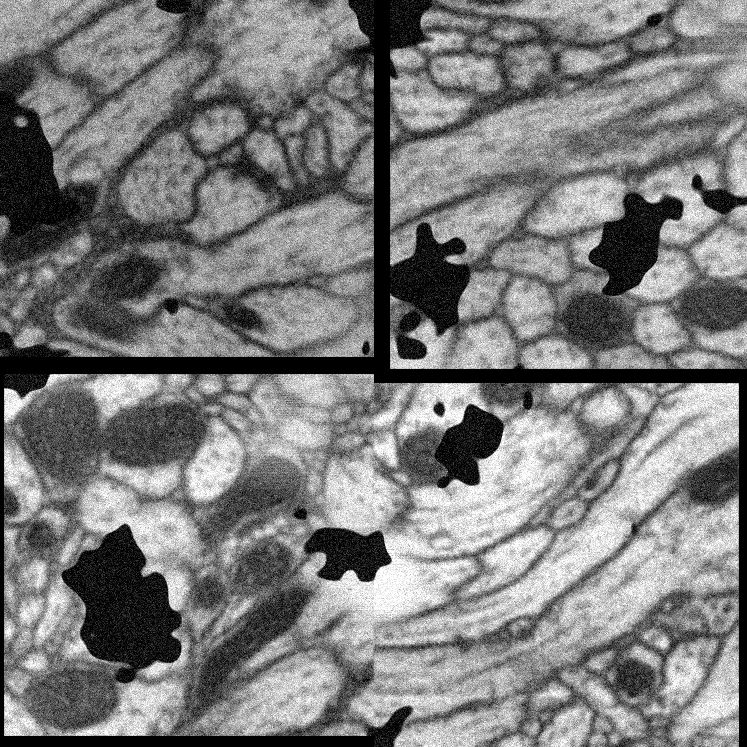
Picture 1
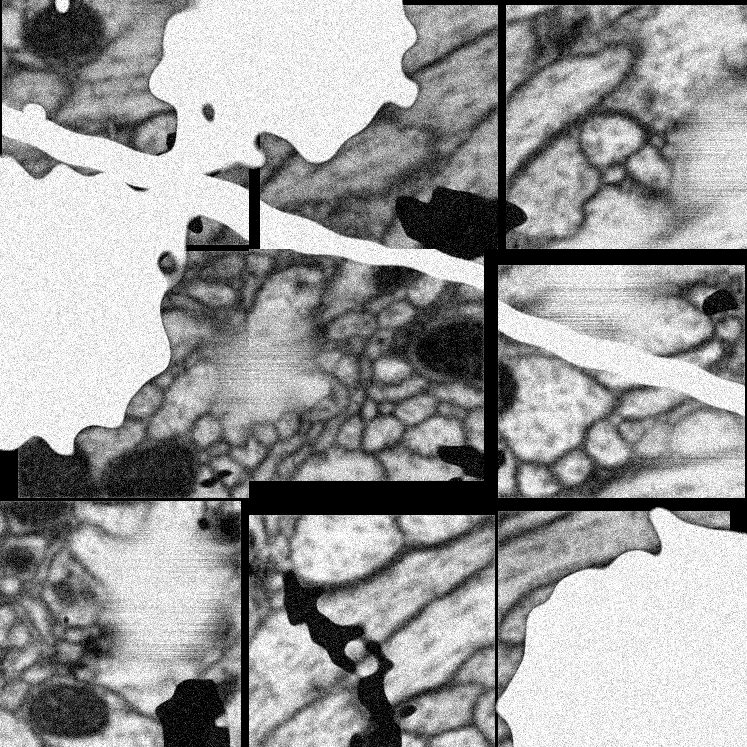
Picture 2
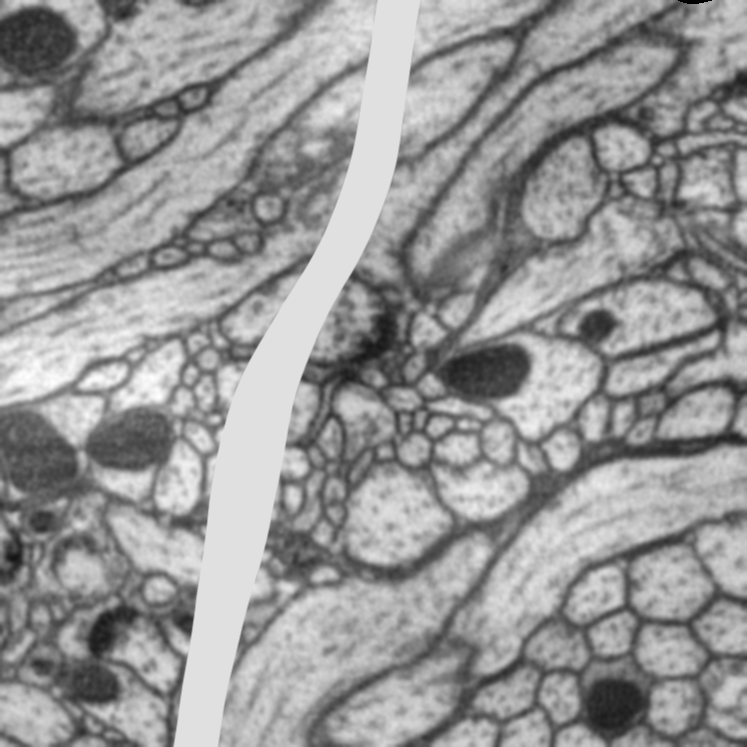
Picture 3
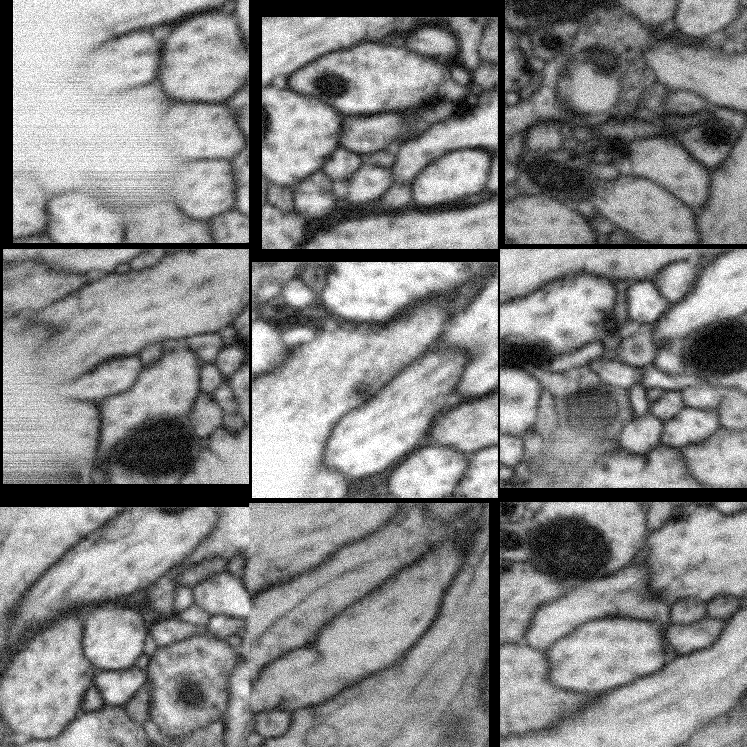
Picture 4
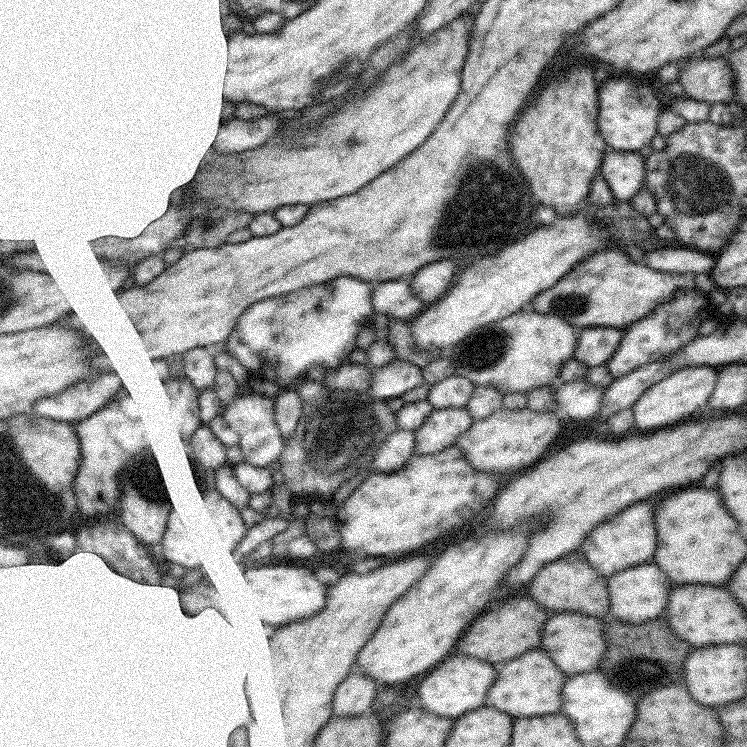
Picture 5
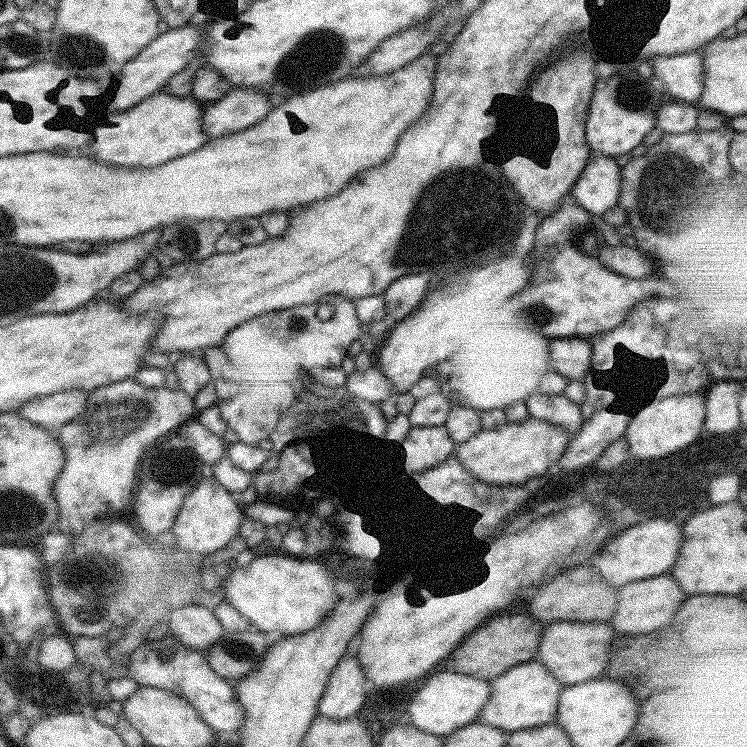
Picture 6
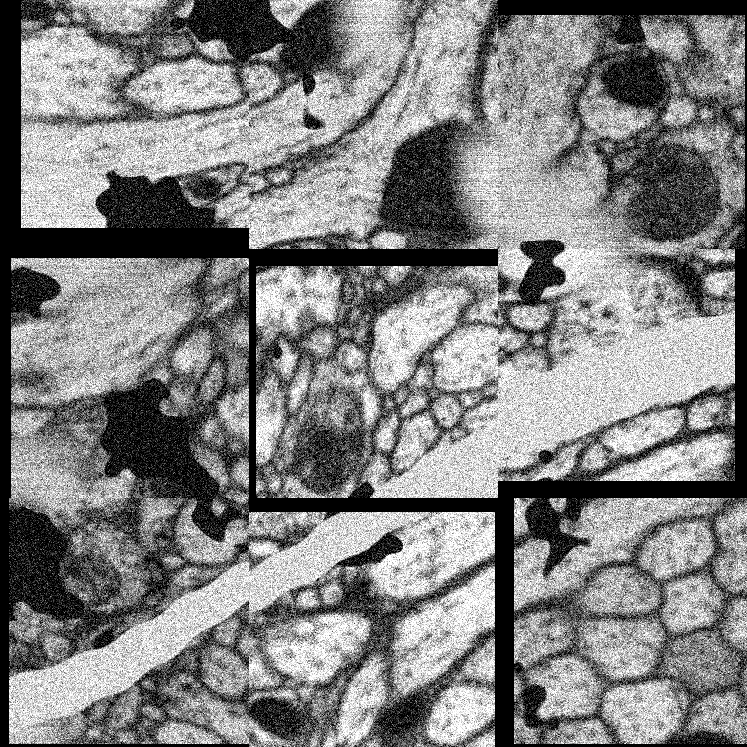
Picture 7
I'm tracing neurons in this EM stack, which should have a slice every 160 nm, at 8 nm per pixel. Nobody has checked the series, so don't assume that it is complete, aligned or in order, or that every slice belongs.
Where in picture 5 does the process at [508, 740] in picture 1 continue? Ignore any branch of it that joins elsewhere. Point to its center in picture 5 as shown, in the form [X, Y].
[85, 399]

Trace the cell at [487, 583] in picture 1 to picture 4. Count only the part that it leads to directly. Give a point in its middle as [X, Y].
[684, 639]

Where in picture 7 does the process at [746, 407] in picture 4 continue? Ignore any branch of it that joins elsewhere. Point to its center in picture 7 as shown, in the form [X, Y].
[445, 409]

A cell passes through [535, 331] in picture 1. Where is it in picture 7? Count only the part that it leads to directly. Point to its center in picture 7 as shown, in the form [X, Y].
[624, 649]

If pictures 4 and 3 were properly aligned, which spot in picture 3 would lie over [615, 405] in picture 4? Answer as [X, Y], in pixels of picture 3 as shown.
[385, 427]

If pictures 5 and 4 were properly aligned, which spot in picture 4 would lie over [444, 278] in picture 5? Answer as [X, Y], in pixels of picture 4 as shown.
[675, 279]

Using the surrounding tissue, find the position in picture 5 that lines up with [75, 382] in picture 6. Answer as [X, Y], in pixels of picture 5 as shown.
[66, 385]

